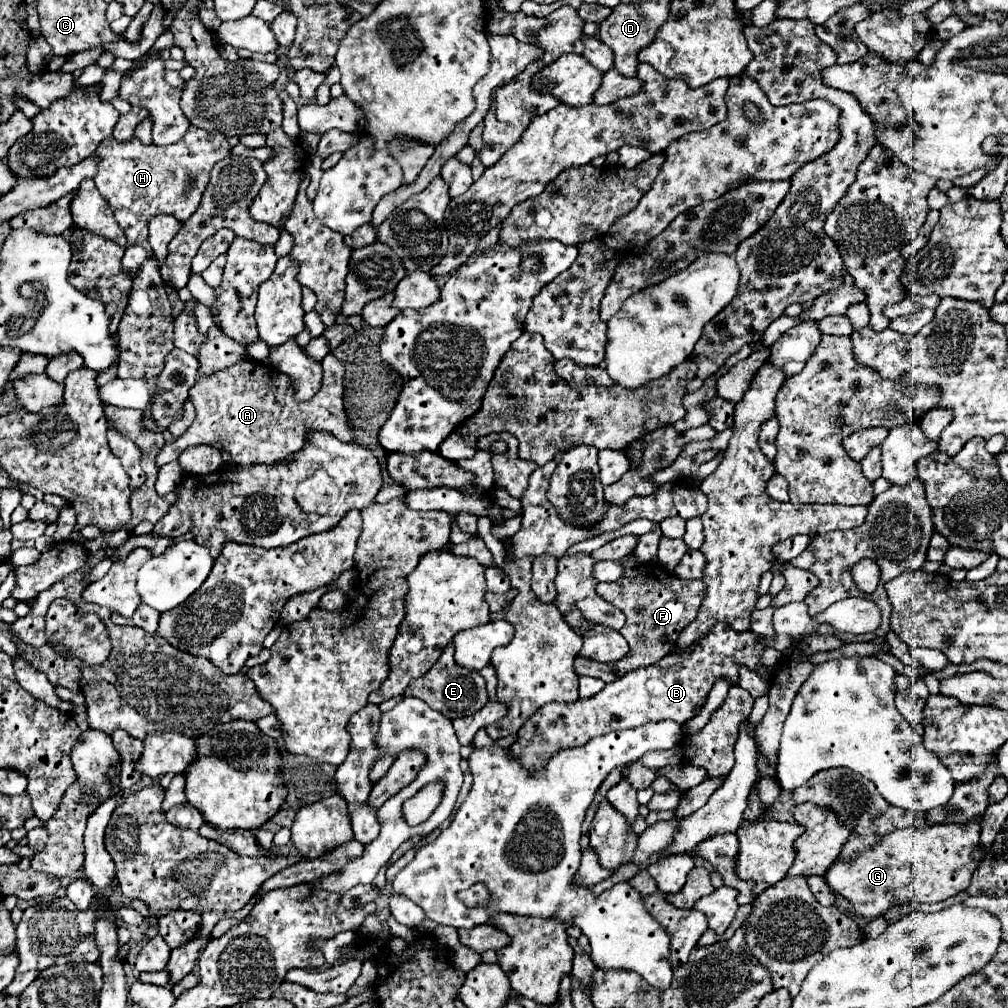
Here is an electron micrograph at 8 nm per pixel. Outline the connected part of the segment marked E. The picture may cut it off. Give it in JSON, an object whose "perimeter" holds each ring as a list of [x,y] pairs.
{"perimeter":[[[449,644],[445,648],[441,658],[433,664],[433,668],[427,674],[423,674],[421,678],[417,678],[417,680],[413,680],[409,684],[409,688],[405,690],[405,696],[417,696],[417,698],[425,700],[433,710],[439,710],[441,714],[445,714],[451,720],[475,714],[487,702],[485,680],[477,672],[469,672],[469,670],[455,664],[455,660],[453,660],[453,644]]]}

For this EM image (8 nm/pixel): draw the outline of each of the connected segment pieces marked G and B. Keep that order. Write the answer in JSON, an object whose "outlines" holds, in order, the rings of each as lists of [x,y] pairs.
{"outlines":[[[[979,816],[965,826],[941,824],[927,830],[903,828],[883,836],[883,840],[857,856],[851,862],[833,864],[825,880],[833,892],[847,898],[853,908],[865,918],[877,918],[885,914],[895,902],[941,902],[965,890],[971,882],[971,874],[977,862],[971,858],[973,846],[979,844]]],[[[719,622],[703,640],[699,640],[695,644],[695,650],[687,650],[681,654],[673,652],[673,654],[665,656],[659,664],[633,670],[633,672],[617,678],[615,682],[605,684],[605,688],[591,698],[579,698],[573,704],[545,704],[545,706],[541,706],[541,710],[537,710],[517,732],[517,740],[509,746],[509,758],[519,760],[523,764],[523,768],[533,774],[533,772],[543,770],[547,766],[547,760],[553,758],[553,754],[557,754],[559,750],[585,746],[585,742],[589,742],[591,738],[609,734],[611,730],[637,728],[645,722],[655,722],[655,720],[675,720],[675,722],[683,724],[689,718],[693,718],[693,710],[697,706],[705,704],[707,694],[717,678],[725,676],[731,684],[737,684],[737,670],[741,664],[749,666],[749,670],[757,668],[759,654],[763,650],[763,646],[757,642],[759,642],[759,638],[755,632],[751,632],[751,630],[749,632],[735,632],[729,626]]]]}

